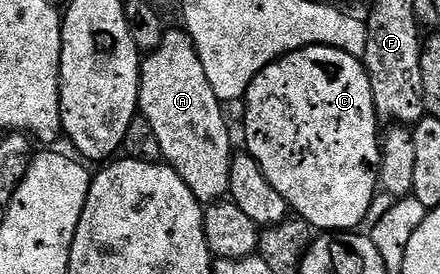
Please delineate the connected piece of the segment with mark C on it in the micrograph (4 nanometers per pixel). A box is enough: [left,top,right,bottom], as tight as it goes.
[243,46,381,232]

